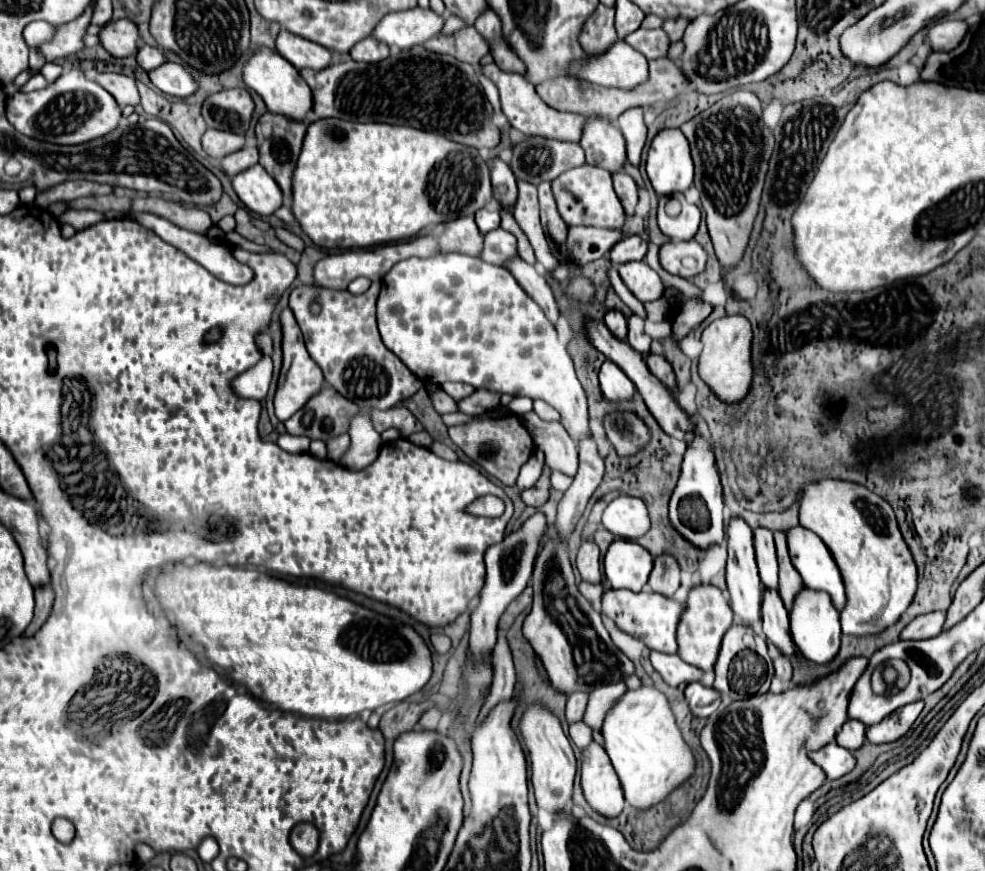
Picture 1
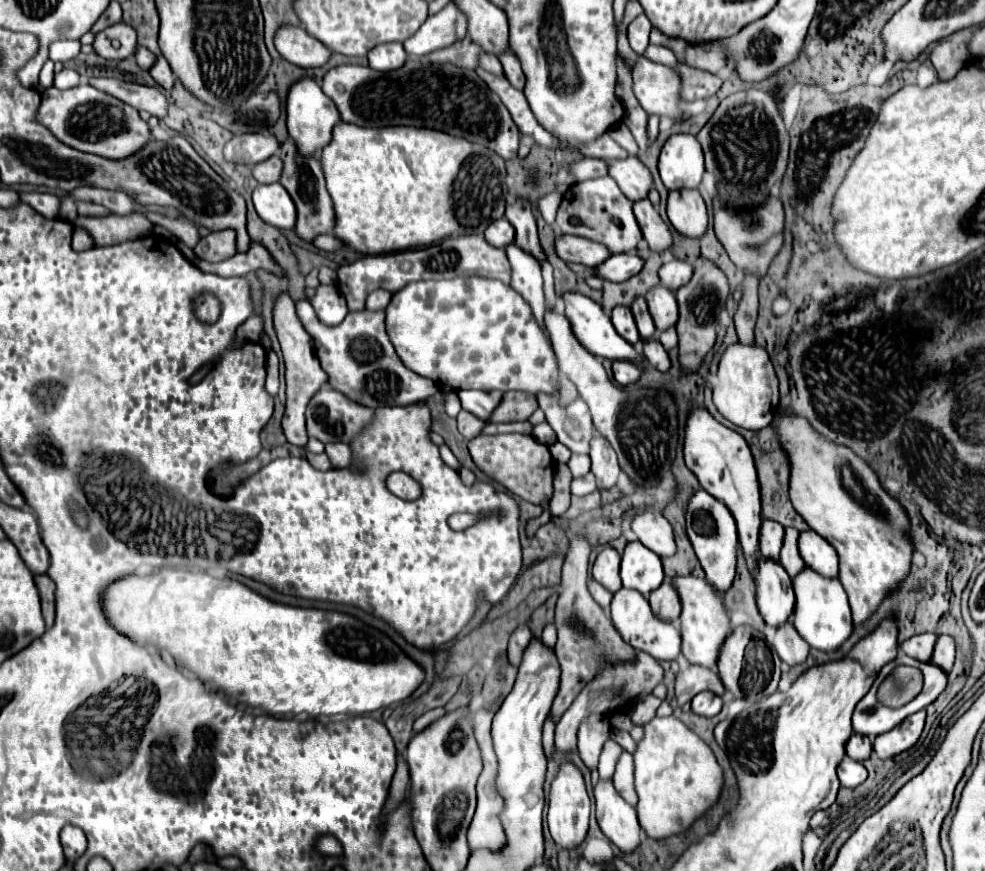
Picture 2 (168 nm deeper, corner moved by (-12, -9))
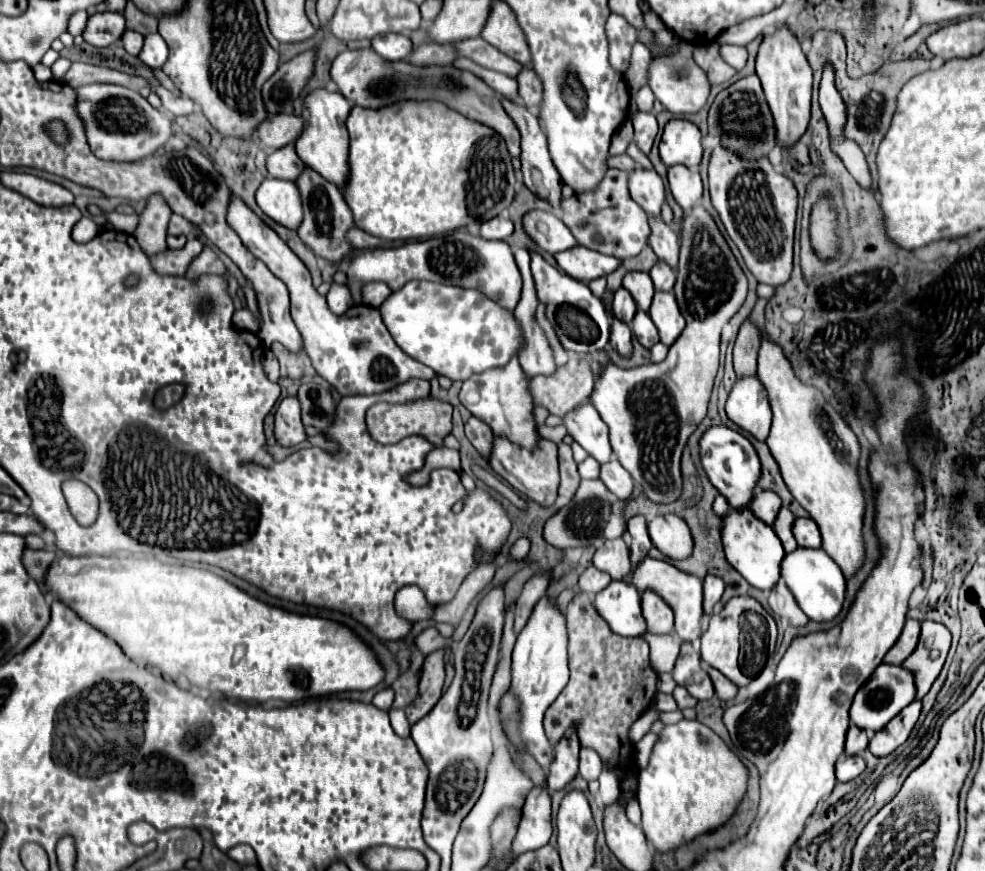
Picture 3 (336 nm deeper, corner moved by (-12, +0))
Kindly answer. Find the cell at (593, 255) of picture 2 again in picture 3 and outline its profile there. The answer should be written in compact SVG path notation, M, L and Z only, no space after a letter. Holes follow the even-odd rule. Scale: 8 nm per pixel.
M540 209L528 211L522 217L522 225L524 231L530 235L530 239L548 253L566 251L578 245L570 229L550 211L540 211Z

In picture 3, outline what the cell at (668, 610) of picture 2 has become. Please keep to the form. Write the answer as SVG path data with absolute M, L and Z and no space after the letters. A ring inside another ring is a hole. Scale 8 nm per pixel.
M644 591L642 611L644 611L644 621L648 623L648 633L666 635L674 631L672 609L654 591Z

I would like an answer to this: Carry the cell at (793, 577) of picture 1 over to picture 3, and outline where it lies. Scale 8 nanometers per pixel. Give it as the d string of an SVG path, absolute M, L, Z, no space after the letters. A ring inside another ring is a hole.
M782 507L782 509L778 511L778 515L776 515L774 525L772 525L772 529L774 529L776 535L780 537L786 553L790 553L790 551L794 551L794 549L798 547L798 543L796 543L796 539L794 539L794 535L792 535L792 523L794 523L794 519L796 519L796 517L794 517L786 507Z

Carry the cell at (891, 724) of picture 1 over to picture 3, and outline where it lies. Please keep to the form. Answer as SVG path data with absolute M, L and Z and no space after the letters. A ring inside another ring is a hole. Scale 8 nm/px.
M912 701L884 729L880 729L870 739L870 745L868 745L870 753L876 755L876 757L884 757L884 755L890 755L896 747L900 747L910 737L910 731L914 729L914 725L918 721L920 707L922 707L920 701Z

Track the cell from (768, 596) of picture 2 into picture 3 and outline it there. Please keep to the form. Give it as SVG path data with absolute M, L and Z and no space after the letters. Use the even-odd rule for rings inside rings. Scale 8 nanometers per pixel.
M744 509L744 511L730 511L728 515L724 515L720 533L722 533L722 545L724 545L728 563L750 585L754 585L762 591L770 591L780 579L780 563L786 555L774 529L766 523L760 523L760 519L756 519L750 509Z

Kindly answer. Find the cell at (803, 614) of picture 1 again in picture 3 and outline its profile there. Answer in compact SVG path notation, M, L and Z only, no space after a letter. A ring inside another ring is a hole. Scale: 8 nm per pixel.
M796 547L796 551L786 553L784 563L780 565L782 579L796 597L800 609L814 621L830 621L834 619L844 603L846 583L840 567L822 551L822 549L804 549Z

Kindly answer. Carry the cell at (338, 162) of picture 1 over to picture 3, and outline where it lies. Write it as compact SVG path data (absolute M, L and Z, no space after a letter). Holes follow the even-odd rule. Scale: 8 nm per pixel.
M408 99L380 111L352 107L346 127L350 133L350 181L344 199L354 213L356 227L374 237L386 241L428 239L474 221L484 223L510 207L514 199L514 179L508 177L512 157L504 139L488 125L476 123L444 103Z

